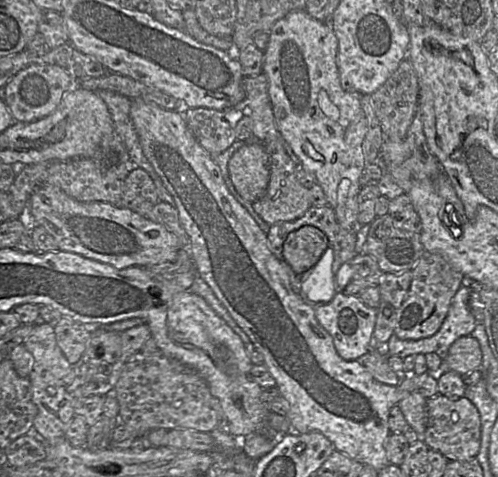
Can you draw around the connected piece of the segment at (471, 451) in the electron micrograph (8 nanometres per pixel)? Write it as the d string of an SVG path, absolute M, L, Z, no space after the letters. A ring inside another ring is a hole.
M436 395L427 399L427 421L422 440L430 450L440 452L448 461L469 461L481 445L481 419L478 409L466 397Z

